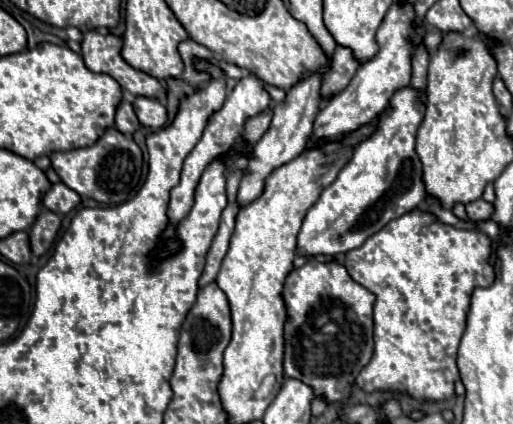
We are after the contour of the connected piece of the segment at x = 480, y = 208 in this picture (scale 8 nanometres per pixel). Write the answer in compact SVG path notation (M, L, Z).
M484 199L470 201L466 205L466 213L468 213L470 219L488 219L492 215L492 203L488 203Z

